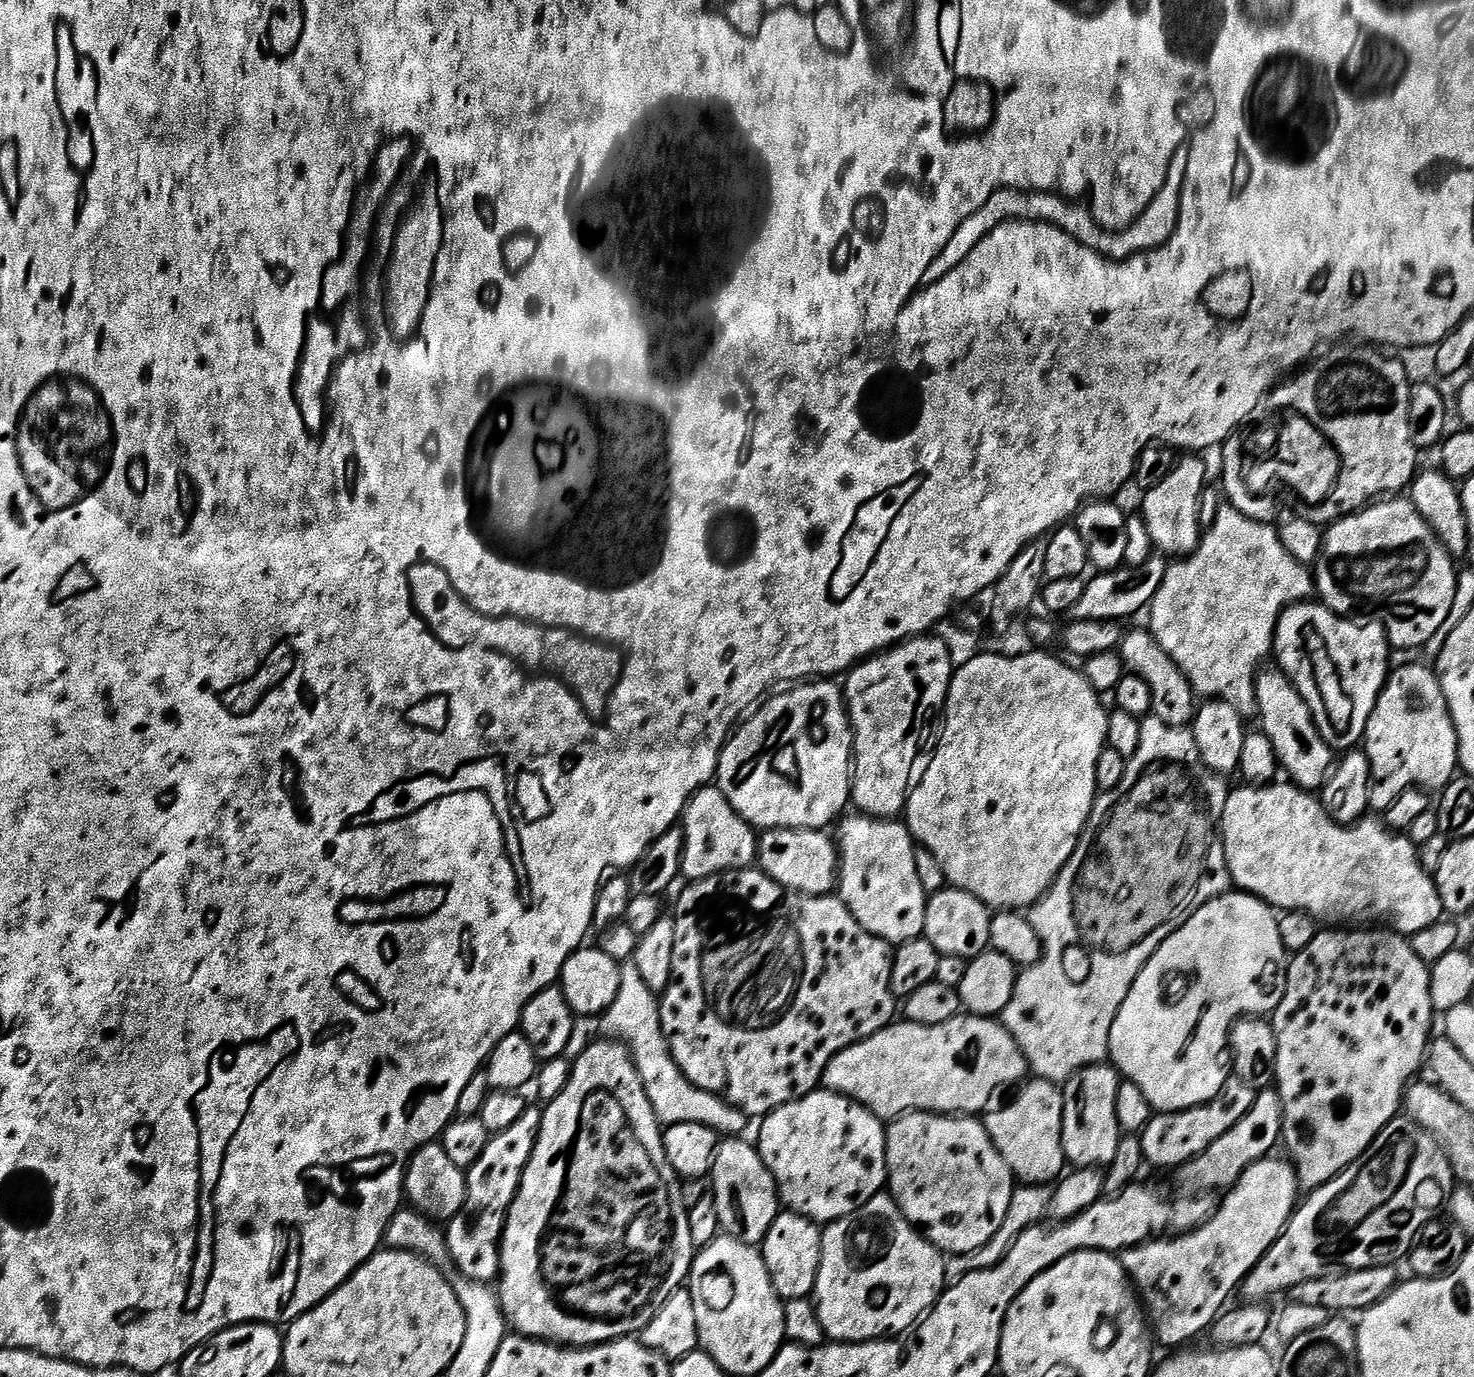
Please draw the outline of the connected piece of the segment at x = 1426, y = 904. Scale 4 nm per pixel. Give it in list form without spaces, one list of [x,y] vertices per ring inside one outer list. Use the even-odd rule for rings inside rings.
[[[1273,782],[1263,786],[1239,786],[1233,787],[1226,798],[1226,806],[1222,810],[1220,819],[1220,837],[1224,843],[1224,853],[1226,854],[1226,866],[1231,883],[1239,891],[1247,892],[1249,896],[1256,896],[1259,900],[1265,900],[1272,905],[1273,909],[1283,910],[1284,912],[1309,912],[1316,917],[1317,921],[1326,923],[1328,926],[1383,926],[1400,935],[1412,937],[1418,930],[1426,930],[1426,926],[1434,926],[1441,923],[1445,915],[1442,906],[1442,898],[1436,889],[1434,876],[1423,868],[1419,860],[1417,845],[1408,839],[1407,835],[1393,832],[1387,824],[1379,819],[1370,820],[1363,818],[1351,827],[1339,824],[1326,812],[1321,801],[1317,799],[1311,791],[1296,787],[1291,782]]]

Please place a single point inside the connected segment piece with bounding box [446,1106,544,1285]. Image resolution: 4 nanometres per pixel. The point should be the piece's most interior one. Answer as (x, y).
(492, 1183)

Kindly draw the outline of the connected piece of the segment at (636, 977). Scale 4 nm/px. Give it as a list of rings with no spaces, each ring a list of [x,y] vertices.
[[[631,962],[620,964],[620,985],[618,998],[602,1013],[600,1028],[609,1040],[618,1040],[628,1048],[632,1060],[636,1064],[638,1074],[642,1078],[642,1086],[650,1098],[650,1106],[654,1106],[654,1114],[661,1125],[681,1124],[682,1122],[698,1122],[702,1126],[710,1126],[718,1134],[728,1138],[736,1138],[747,1130],[750,1118],[742,1110],[724,1101],[723,1096],[715,1096],[690,1082],[678,1070],[674,1058],[668,1049],[666,1038],[662,1034],[660,1021],[660,1001],[657,993],[642,982],[642,974],[638,974],[638,966]]]

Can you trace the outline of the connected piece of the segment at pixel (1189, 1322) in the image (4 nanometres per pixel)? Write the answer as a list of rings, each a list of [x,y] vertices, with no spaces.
[[[1265,1158],[1249,1166],[1249,1168],[1242,1173],[1241,1177],[1238,1178],[1236,1184],[1233,1184],[1231,1188],[1223,1193],[1224,1201],[1221,1199],[1219,1203],[1217,1203],[1216,1211],[1208,1217],[1208,1220],[1205,1221],[1204,1224],[1197,1225],[1196,1228],[1193,1228],[1189,1232],[1173,1235],[1171,1238],[1153,1238],[1144,1244],[1124,1249],[1122,1253],[1124,1271],[1127,1272],[1128,1279],[1132,1281],[1142,1301],[1143,1307],[1146,1309],[1146,1316],[1150,1321],[1150,1328],[1154,1333],[1155,1339],[1159,1341],[1159,1343],[1161,1340],[1166,1347],[1172,1348],[1168,1350],[1179,1349],[1181,1346],[1187,1345],[1184,1343],[1186,1343],[1187,1340],[1194,1339],[1199,1332],[1207,1333],[1209,1329],[1211,1329],[1212,1325],[1216,1323],[1217,1316],[1225,1311],[1226,1305],[1224,1305],[1224,1303],[1226,1303],[1231,1296],[1234,1296],[1234,1293],[1239,1289],[1240,1283],[1254,1270],[1254,1266],[1258,1266],[1260,1259],[1270,1250],[1270,1246],[1274,1246],[1276,1239],[1284,1233],[1284,1228],[1292,1220],[1292,1213],[1296,1211],[1302,1199],[1300,1179],[1296,1173],[1296,1168],[1291,1162],[1284,1161],[1283,1164],[1280,1160],[1272,1159],[1273,1158]]]

